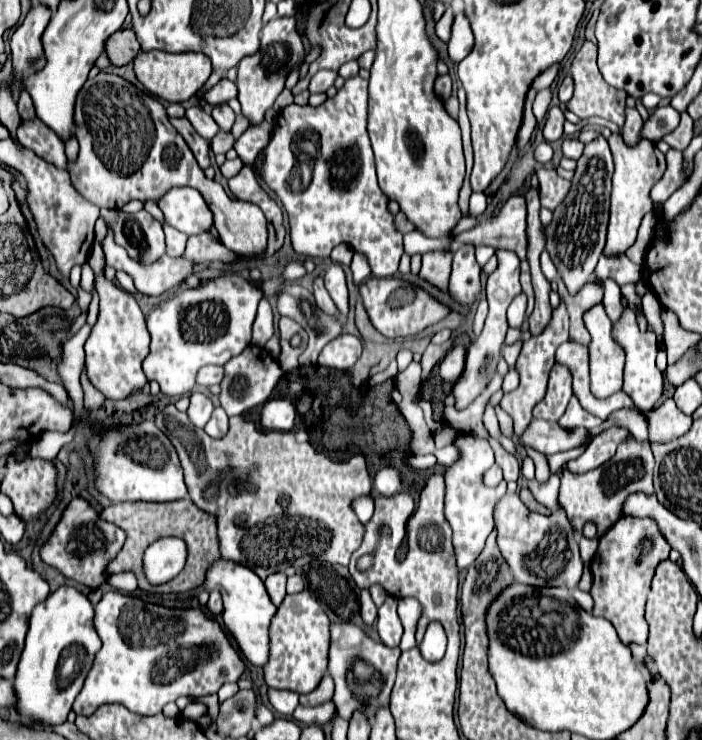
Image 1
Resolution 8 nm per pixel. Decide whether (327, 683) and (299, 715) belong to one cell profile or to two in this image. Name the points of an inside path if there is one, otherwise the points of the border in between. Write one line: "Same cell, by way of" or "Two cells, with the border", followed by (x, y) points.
Two cells, with the border (300, 704), (304, 706), (316, 707), (317, 705), (322, 705), (323, 703), (327, 703), (327, 701), (333, 700)

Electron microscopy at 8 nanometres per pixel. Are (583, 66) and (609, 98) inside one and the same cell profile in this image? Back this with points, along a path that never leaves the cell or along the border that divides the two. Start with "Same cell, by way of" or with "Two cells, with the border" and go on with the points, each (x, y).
Same cell, by way of (595, 81)

